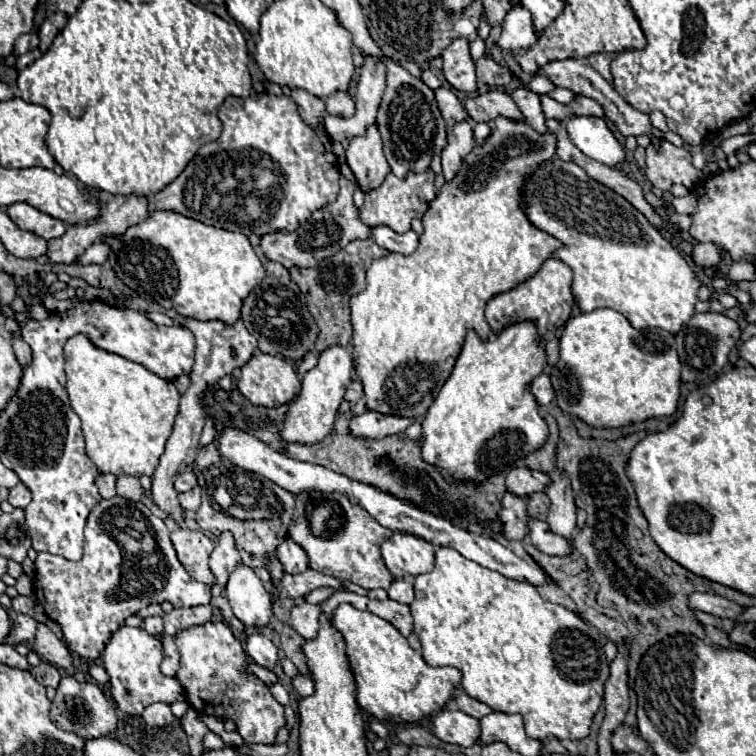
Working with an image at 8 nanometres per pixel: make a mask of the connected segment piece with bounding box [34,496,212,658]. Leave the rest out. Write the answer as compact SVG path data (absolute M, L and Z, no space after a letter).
M114 496L110 500L102 500L88 516L86 522L86 544L84 556L78 562L70 562L62 556L40 552L36 558L36 598L42 602L46 616L62 626L64 640L68 648L82 658L100 658L102 648L110 634L114 634L128 616L136 614L146 604L160 604L164 600L172 602L172 606L198 606L210 604L210 586L194 580L184 566L180 564L176 550L170 542L170 532L166 524L156 518L142 502L130 502L122 496Z

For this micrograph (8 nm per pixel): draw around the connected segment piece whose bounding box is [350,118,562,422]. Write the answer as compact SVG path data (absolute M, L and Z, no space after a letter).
M494 120L494 130L486 144L474 146L470 156L462 162L458 176L450 184L444 184L442 192L430 202L422 218L424 234L420 236L416 252L410 256L390 252L372 262L366 272L366 288L350 300L354 328L352 360L364 386L368 410L420 422L448 380L466 332L472 328L482 340L488 340L492 334L484 318L486 304L496 294L508 292L532 278L562 246L550 234L534 228L520 208L522 180L534 172L540 162L552 158L554 152L554 134L546 132L538 136L524 120Z

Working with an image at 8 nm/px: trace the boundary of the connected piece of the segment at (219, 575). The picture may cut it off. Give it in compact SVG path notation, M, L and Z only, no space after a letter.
M224 532L218 536L218 542L214 546L214 552L210 554L210 570L214 574L214 584L211 592L214 596L220 596L224 592L224 586L228 582L228 576L234 572L234 568L240 564L238 550L234 548L234 540L230 532Z

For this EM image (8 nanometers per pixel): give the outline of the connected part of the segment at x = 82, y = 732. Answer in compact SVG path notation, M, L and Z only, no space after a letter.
M62 678L58 690L56 690L56 698L52 702L52 710L50 710L50 720L64 732L74 732L78 736L82 736L84 740L92 740L92 738L102 738L102 736L110 736L112 732L116 732L116 708L114 704L104 696L104 692L94 684L94 682L78 682L76 678Z

